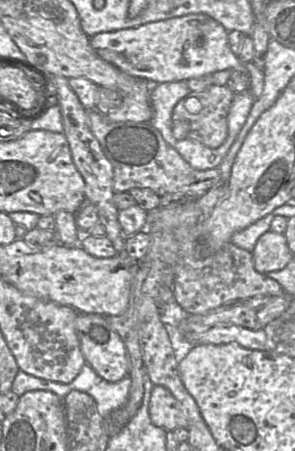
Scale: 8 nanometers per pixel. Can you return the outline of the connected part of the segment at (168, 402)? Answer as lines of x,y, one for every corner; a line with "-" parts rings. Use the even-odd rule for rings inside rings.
154,386
150,402
149,416
153,425
166,431
187,428
189,422
180,402
163,386

